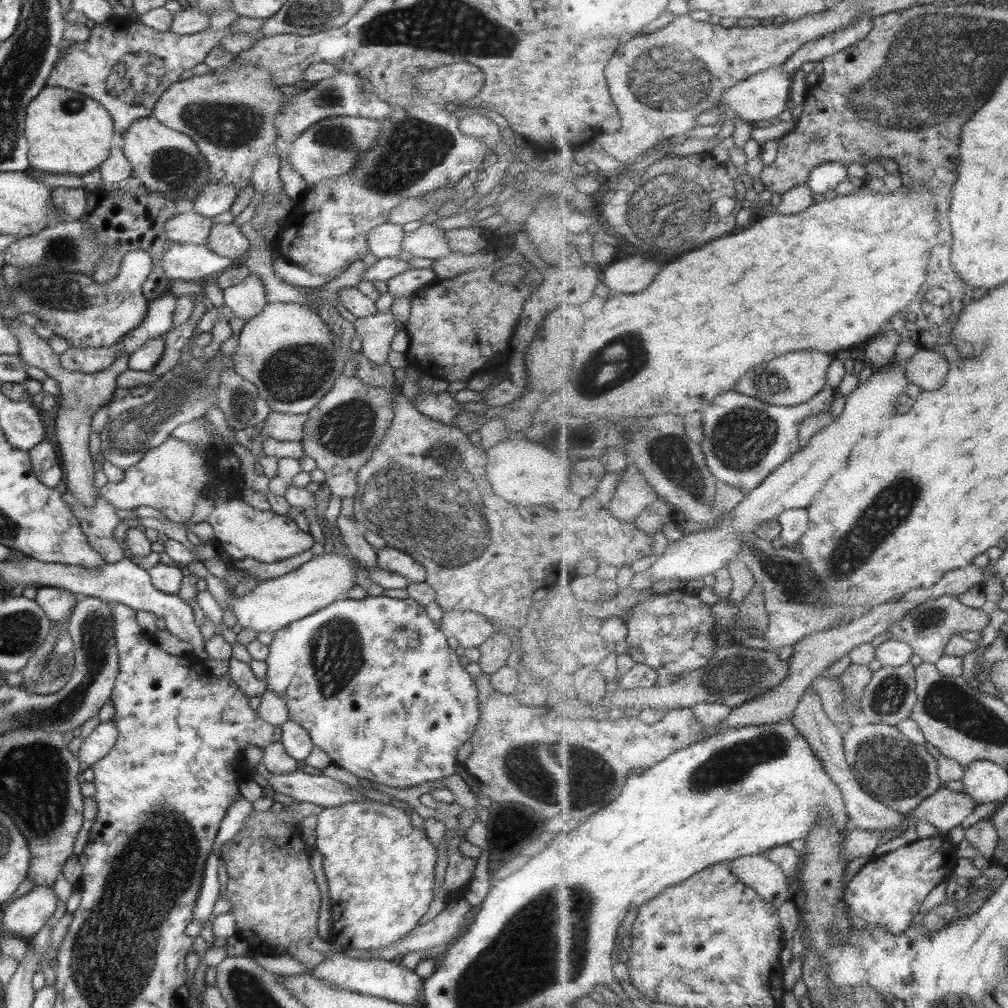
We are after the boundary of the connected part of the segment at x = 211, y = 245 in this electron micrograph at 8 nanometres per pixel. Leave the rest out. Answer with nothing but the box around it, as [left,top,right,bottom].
[206,223,248,261]

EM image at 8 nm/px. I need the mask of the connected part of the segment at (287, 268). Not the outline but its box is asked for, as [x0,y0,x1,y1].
[271,257,332,290]

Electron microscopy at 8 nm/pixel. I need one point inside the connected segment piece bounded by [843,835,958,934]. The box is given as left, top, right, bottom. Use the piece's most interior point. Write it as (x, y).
(889, 890)

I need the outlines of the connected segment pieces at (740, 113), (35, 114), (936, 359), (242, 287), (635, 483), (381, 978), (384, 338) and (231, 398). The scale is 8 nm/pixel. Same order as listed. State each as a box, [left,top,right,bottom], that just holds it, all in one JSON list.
[[722,65,793,122],[23,86,114,176],[904,346,951,390],[222,273,266,320],[609,461,660,523],[308,952,422,1005],[352,313,396,365],[216,369,270,431]]

